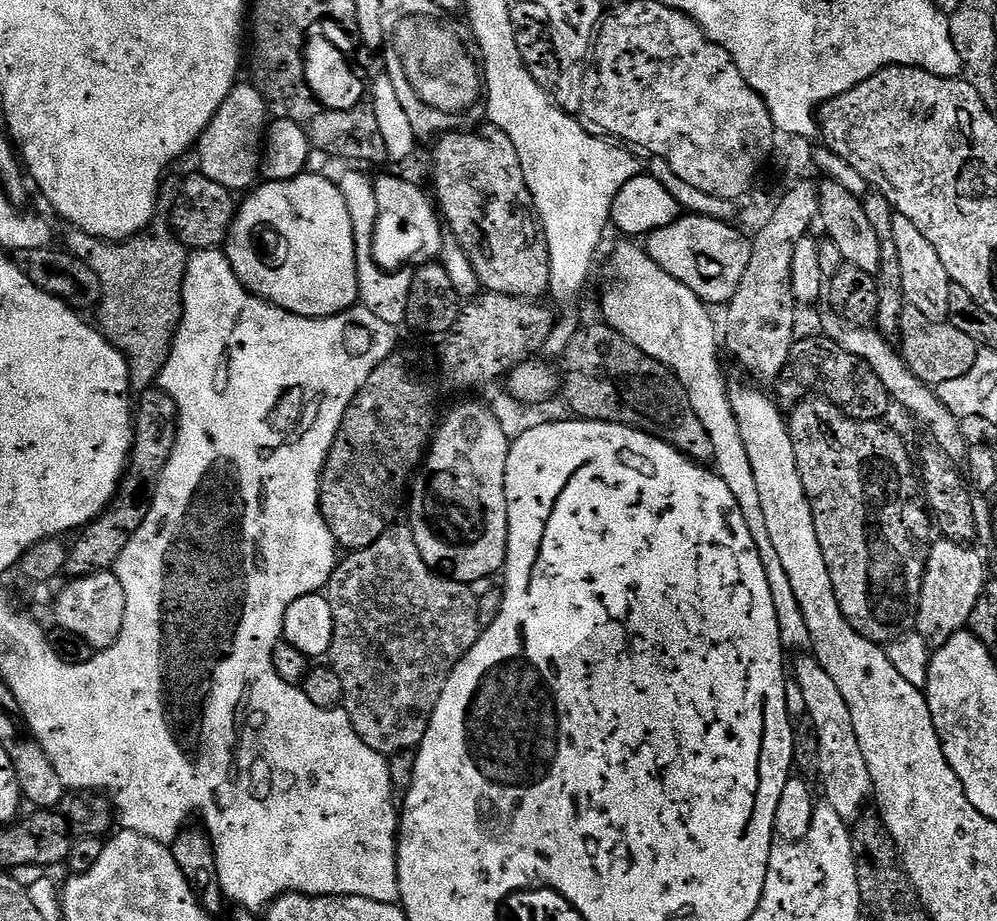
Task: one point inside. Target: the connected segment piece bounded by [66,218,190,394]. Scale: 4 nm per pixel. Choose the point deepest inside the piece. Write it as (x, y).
(142, 278)

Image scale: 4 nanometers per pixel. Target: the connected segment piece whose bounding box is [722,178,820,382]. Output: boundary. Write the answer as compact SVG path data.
M812 178L799 179L791 185L792 189L785 194L784 197L777 199L776 209L774 214L771 215L771 221L766 224L765 227L761 230L760 233L753 235L751 237L752 249L750 250L750 262L746 266L746 274L742 274L742 282L738 282L738 290L734 294L734 298L728 301L726 305L726 311L728 313L724 316L724 324L722 320L722 344L726 349L727 355L728 352L749 372L751 379L756 382L762 382L758 380L771 380L771 382L776 382L780 379L780 376L783 374L785 366L788 364L788 359L791 356L791 348L798 339L798 333L796 333L796 311L798 311L798 305L794 294L792 293L792 279L790 278L790 266L794 262L794 246L798 246L798 242L803 236L809 235L813 231L812 223L815 225L817 223L819 214L820 214L820 190L817 184L817 181L813 181Z

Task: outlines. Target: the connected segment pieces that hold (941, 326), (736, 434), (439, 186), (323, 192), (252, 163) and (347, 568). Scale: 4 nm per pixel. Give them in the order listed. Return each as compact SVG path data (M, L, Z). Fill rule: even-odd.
M906 306L902 310L899 340L898 351L903 356L906 366L910 366L912 373L929 386L950 382L951 379L968 374L977 361L977 354L980 351L979 345L962 330L943 320L926 318L922 310L911 306Z
M624 242L616 248L616 253L612 256L612 281L608 284L608 289L604 292L604 297L600 300L600 308L604 311L602 316L603 323L609 324L622 338L634 342L642 354L650 354L662 366L666 366L682 382L686 394L690 398L690 406L694 406L694 414L698 414L698 422L706 426L706 434L710 434L710 443L714 445L714 458L712 464L717 476L730 486L730 494L734 494L734 499L738 501L738 506L742 509L742 516L746 518L746 524L750 526L750 534L754 534L754 542L758 546L758 552L762 558L762 564L766 566L766 576L770 582L770 592L774 594L774 608L778 614L778 624L780 626L780 637L785 649L793 653L800 654L812 648L812 638L810 630L806 626L806 618L802 616L802 606L798 606L798 597L794 595L794 590L790 587L790 577L782 567L782 558L778 558L774 551L774 542L770 539L770 533L766 526L766 517L762 510L762 501L758 495L758 481L754 479L754 466L750 466L750 454L746 454L746 442L742 442L742 434L738 430L738 418L734 418L734 410L730 406L728 397L729 381L724 381L724 372L720 369L720 352L722 356L722 344L718 339L718 324L712 321L709 305L705 304L678 278L670 278L650 258L639 243Z
M484 127L479 130L445 132L435 141L431 191L434 193L439 215L446 221L447 231L456 237L462 250L466 250L481 285L488 292L536 300L552 286L550 254L544 229L540 227L540 217L536 214L534 198L526 186L522 162L518 162L518 150L514 150L514 142L510 142L510 138L506 138L502 130Z
M305 174L289 180L261 183L244 198L244 201L239 201L236 219L232 221L232 229L222 248L244 288L296 316L336 316L347 312L359 301L354 226L350 222L350 210L346 210L346 198L342 198L339 183Z
M237 83L226 102L222 102L218 114L214 114L208 129L200 135L199 171L206 178L218 182L218 186L233 193L240 194L251 189L260 176L260 157L269 123L270 113L262 94L258 94L258 90L251 83Z
M404 522L393 524L391 528L381 534L378 542L366 546L360 552L352 552L345 556L348 557L345 560L343 557L337 563L332 577L328 579L326 589L330 610L334 614L334 638L327 659L330 661L331 668L338 674L338 678L342 678L342 690L344 691L342 708L348 713L354 730L358 730L358 738L362 738L362 742L366 742L366 746L370 746L370 750L374 750L379 756L391 758L399 752L419 749L422 738L426 738L432 711L434 706L438 706L438 698L442 698L442 690L446 690L446 682L450 678L450 674L456 669L458 662L462 662L465 654L476 645L476 640L482 631L478 618L480 598L474 596L469 585L460 584L457 580L449 580L448 577L435 572L430 566L426 566L426 562L422 558L422 550L418 550L418 542L414 542L411 527Z

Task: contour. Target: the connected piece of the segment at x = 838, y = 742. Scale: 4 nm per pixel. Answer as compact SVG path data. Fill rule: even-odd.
M800 654L796 659L796 680L794 676L794 688L800 691L800 700L804 703L803 711L814 720L815 729L818 732L818 745L820 750L819 779L824 779L823 799L843 820L855 822L865 815L864 808L874 796L874 785L870 778L870 766L866 766L866 757L862 754L862 746L858 746L858 734L854 734L854 722L850 718L850 706L846 706L846 698L842 698L842 690L838 690L838 682L830 679L830 674L822 670L820 663L816 661L815 655Z

